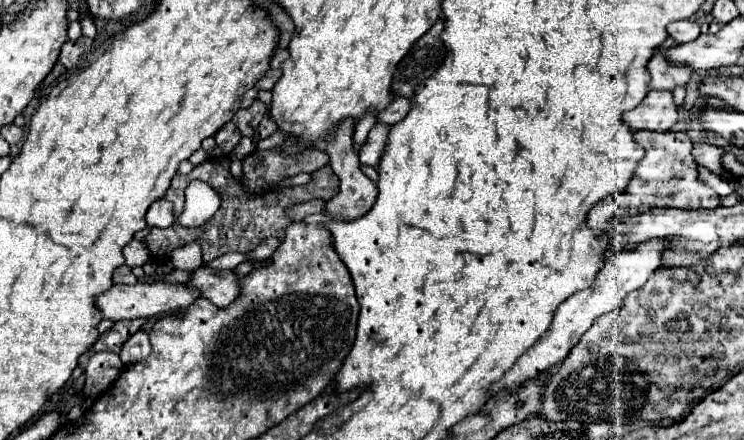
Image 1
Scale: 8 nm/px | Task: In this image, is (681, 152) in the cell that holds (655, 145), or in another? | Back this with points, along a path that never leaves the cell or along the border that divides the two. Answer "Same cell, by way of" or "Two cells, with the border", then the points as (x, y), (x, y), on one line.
Same cell, by way of (662, 142)

